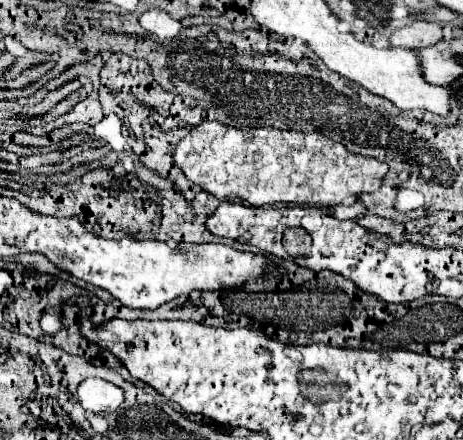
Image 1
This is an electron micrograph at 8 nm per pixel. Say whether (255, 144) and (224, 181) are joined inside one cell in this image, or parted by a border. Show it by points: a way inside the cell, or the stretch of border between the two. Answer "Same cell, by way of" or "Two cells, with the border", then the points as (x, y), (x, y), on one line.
Same cell, by way of (219, 161)

